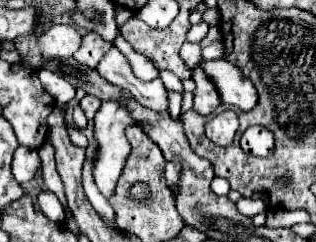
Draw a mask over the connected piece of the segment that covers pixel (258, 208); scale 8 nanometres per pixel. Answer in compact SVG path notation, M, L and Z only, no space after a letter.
M242 198L236 202L237 210L247 216L247 212L266 212L266 204L260 198Z

